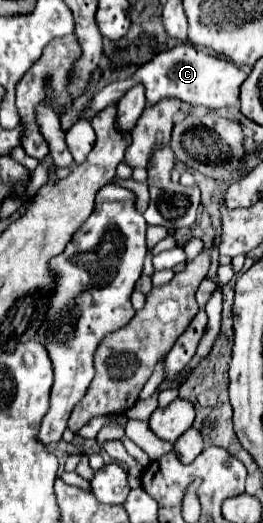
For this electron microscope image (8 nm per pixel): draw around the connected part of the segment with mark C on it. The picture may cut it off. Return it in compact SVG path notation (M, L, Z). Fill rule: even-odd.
M181 43L169 51L155 55L149 63L145 63L141 69L137 69L137 73L133 77L109 83L101 91L95 91L95 95L91 97L91 101L87 103L87 107L83 111L83 117L85 119L95 117L107 105L117 103L121 99L121 95L137 83L145 85L149 105L157 103L163 97L179 97L183 103L203 105L207 109L225 109L239 101L239 87L245 81L245 77L247 77L245 71L235 67L231 61L207 55L203 51L197 51L193 45Z

